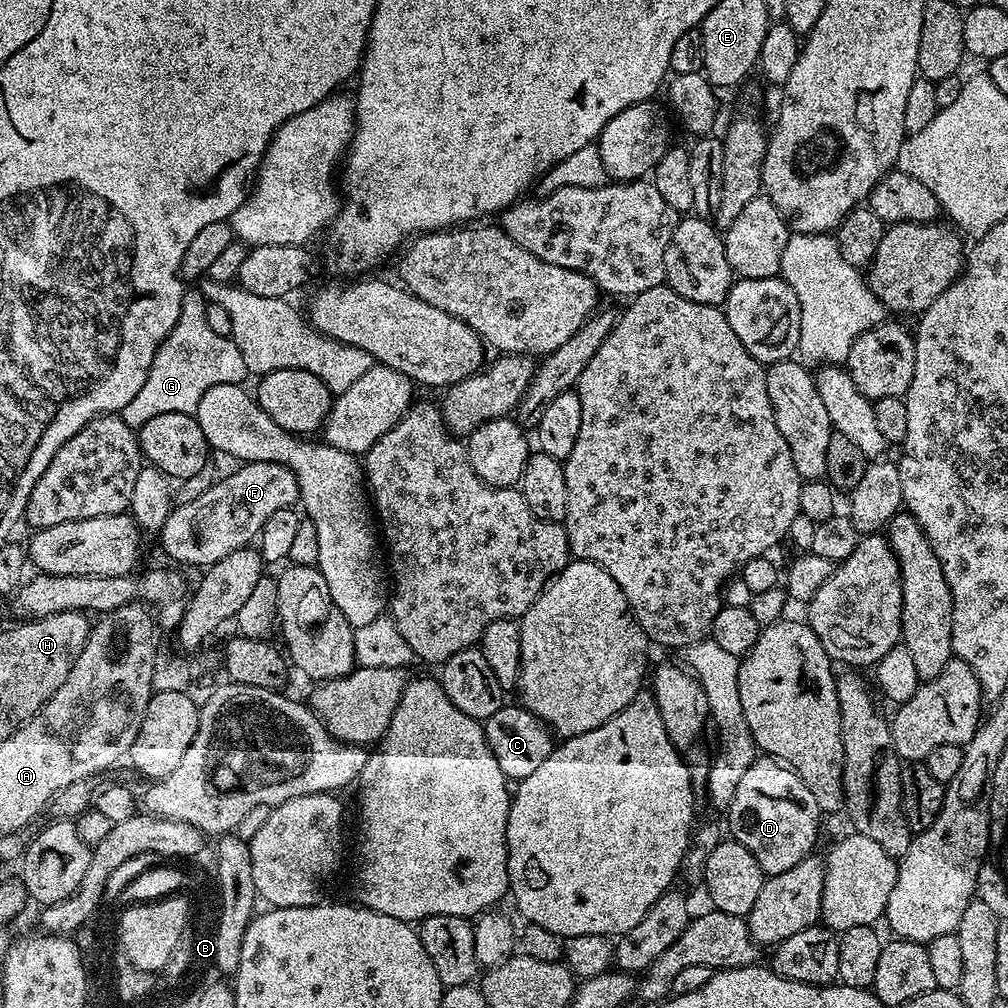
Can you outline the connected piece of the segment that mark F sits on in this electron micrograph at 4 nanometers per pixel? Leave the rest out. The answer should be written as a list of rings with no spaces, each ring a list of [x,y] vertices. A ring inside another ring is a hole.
[[[249,460],[237,472],[197,494],[185,504],[177,503],[160,527],[158,539],[164,552],[180,564],[207,566],[251,545],[259,537],[268,518],[299,501],[298,478],[285,464]]]

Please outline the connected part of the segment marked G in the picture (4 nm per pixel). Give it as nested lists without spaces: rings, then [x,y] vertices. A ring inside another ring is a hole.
[[[154,360],[148,369],[146,382],[123,408],[123,421],[139,430],[158,414],[186,413],[193,415],[206,390],[224,385],[224,360]]]

